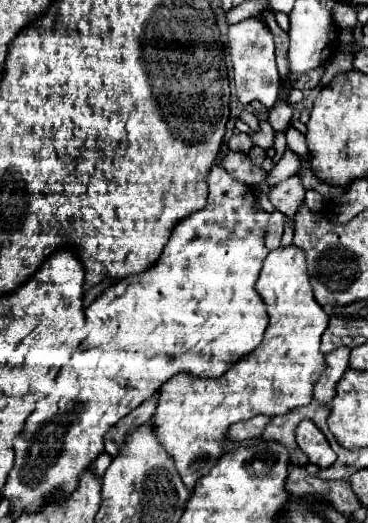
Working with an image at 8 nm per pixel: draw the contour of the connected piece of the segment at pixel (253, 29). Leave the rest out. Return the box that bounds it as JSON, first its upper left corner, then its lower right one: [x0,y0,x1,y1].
[228,17,280,109]

